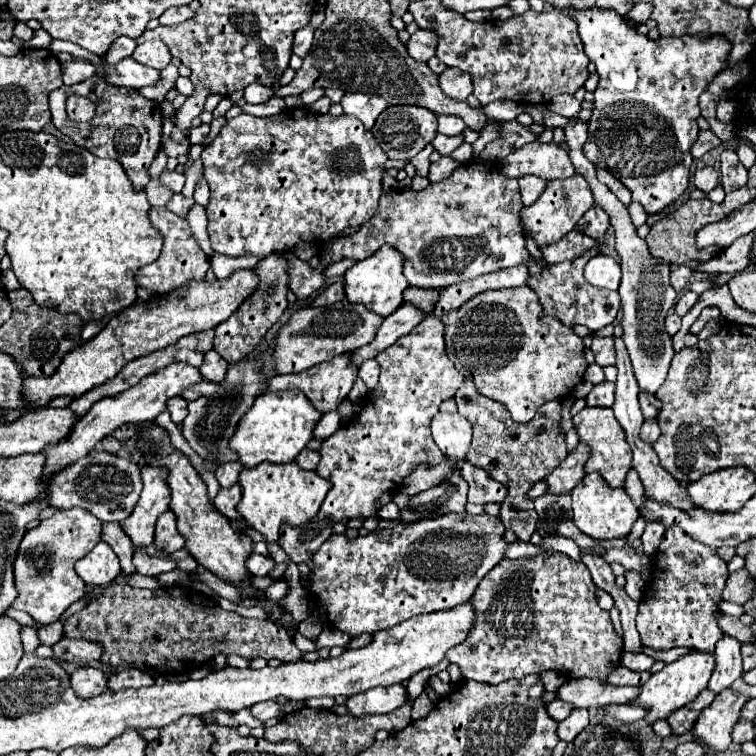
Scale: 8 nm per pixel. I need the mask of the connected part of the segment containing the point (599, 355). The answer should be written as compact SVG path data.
M593 338L591 344L591 352L595 354L595 362L599 366L609 366L615 364L615 346L613 346L613 338Z

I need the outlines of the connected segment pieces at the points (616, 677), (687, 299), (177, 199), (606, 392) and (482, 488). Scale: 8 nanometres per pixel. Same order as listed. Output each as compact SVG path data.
M619 666L619 668L615 668L615 672L609 676L609 684L613 684L613 686L641 686L649 676L651 676L649 670L645 670L645 672L635 672L635 670L629 670L629 668L625 668L625 666Z
M687 290L687 292L683 292L679 298L677 298L677 304L675 304L675 312L679 314L679 316L683 316L683 314L687 314L689 312L689 308L697 302L697 294L695 292L691 292L691 290Z
M173 194L173 198L167 202L167 208L169 208L171 212L175 212L177 216L185 218L185 214L189 212L189 208L191 208L193 204L195 204L193 198L185 198L183 194Z
M613 382L595 384L587 396L587 406L611 406L613 404L613 392L615 392Z
M463 462L461 474L469 484L469 502L471 504L489 504L489 502L503 504L503 500L507 498L505 484L495 482L483 468Z

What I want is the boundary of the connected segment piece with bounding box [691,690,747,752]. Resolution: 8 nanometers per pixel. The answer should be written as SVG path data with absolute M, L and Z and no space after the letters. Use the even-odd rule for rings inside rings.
M733 690L719 692L719 696L715 696L715 700L703 708L691 728L691 734L713 752L727 750L731 744L731 728L739 720L739 712L745 702L747 698Z

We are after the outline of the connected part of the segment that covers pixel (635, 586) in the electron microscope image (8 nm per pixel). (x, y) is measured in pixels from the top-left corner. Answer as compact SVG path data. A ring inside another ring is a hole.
M625 572L625 592L633 598L633 600L641 600L643 598L643 580L639 574L635 572Z

